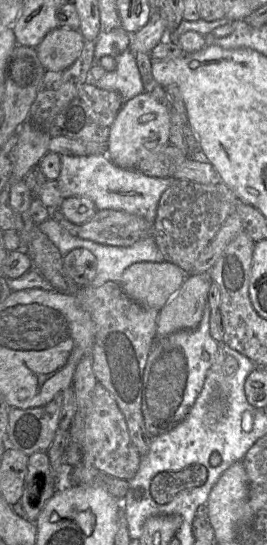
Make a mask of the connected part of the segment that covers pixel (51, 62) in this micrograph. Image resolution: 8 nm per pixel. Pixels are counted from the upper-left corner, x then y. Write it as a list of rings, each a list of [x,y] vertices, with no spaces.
[[[60,26],[44,37],[36,51],[46,71],[61,71],[77,60],[84,43],[85,39],[79,30]]]

